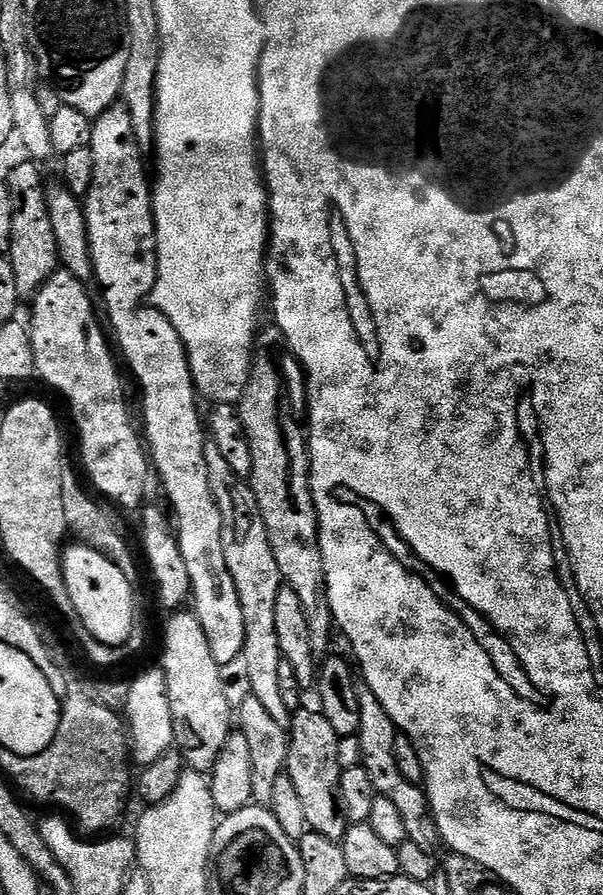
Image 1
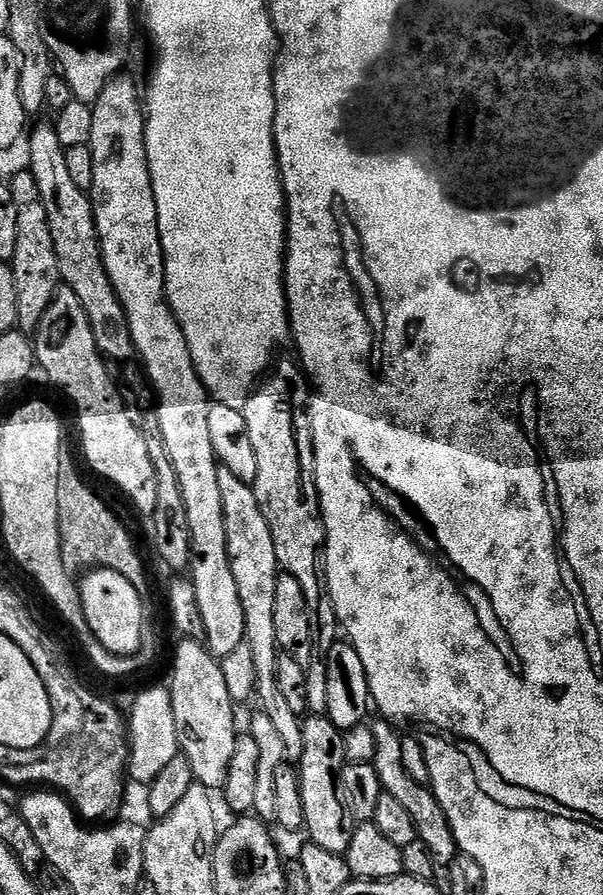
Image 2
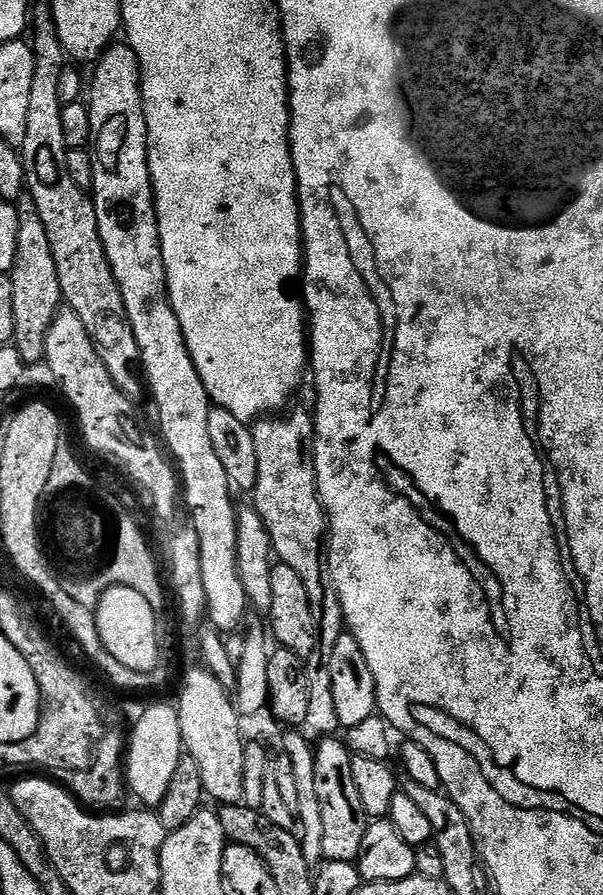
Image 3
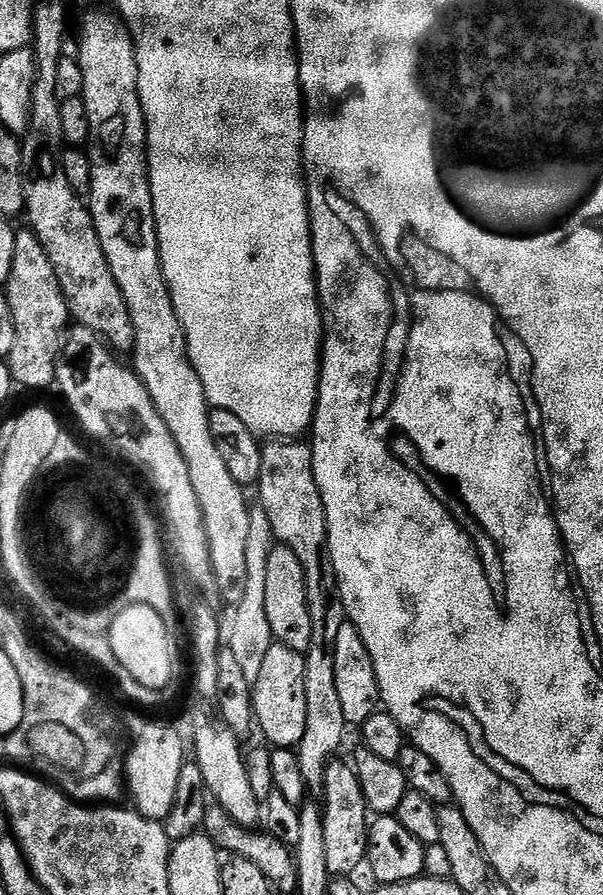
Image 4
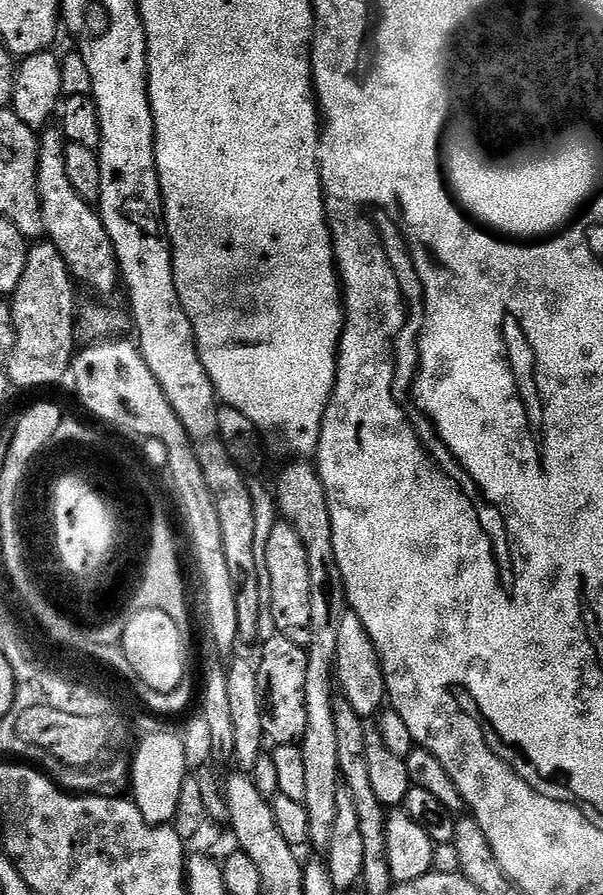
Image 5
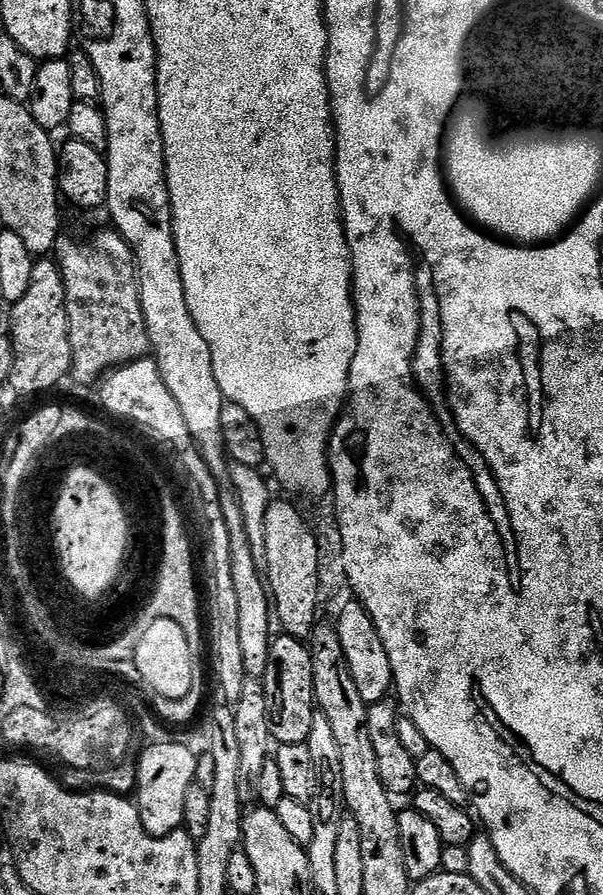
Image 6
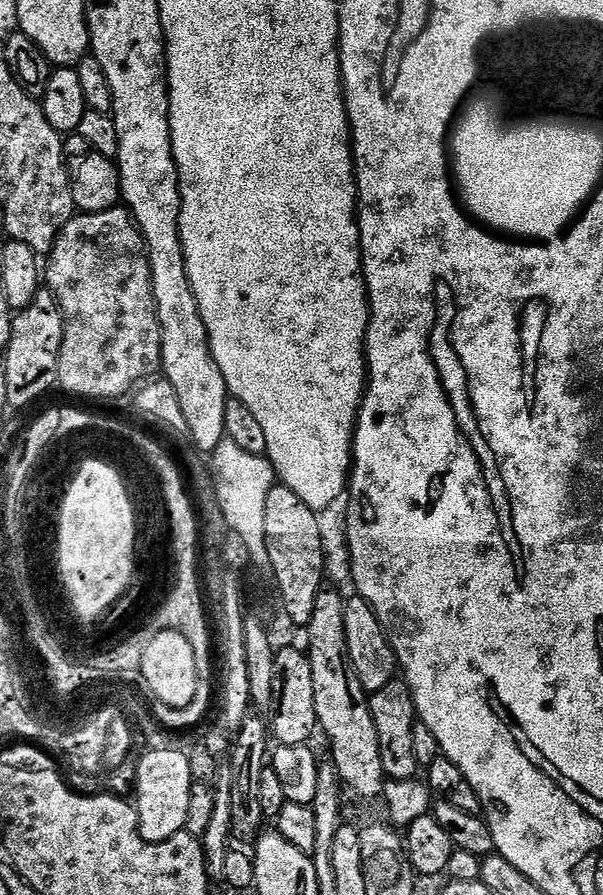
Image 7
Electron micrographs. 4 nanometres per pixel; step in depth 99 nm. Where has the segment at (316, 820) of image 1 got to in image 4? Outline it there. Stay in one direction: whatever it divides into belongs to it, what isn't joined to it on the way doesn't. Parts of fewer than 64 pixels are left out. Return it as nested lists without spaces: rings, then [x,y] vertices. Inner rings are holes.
[[[341,758],[329,760],[322,793],[324,829],[326,830],[326,866],[333,877],[351,877],[356,867],[365,863],[368,854],[370,813],[358,774],[351,763]]]

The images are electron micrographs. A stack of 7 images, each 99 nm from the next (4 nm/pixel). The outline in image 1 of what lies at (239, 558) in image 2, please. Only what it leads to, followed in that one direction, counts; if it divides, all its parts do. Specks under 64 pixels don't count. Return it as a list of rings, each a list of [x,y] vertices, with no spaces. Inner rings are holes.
[[[210,442],[205,443],[204,453],[212,497],[216,500],[218,510],[222,514],[222,550],[226,554],[226,570],[230,570],[230,578],[234,578],[234,590],[238,590],[238,602],[242,602],[242,622],[246,622],[242,665],[244,664],[244,672],[248,675],[248,684],[252,687],[249,688],[250,694],[258,698],[258,702],[262,702],[262,707],[269,712],[270,718],[274,718],[274,722],[278,722],[278,726],[287,729],[292,722],[292,713],[288,710],[289,697],[284,696],[282,677],[278,674],[282,657],[278,646],[278,633],[274,626],[274,606],[278,603],[278,590],[282,587],[282,581],[278,562],[274,562],[274,550],[270,550],[266,522],[262,522],[262,514],[258,510],[258,498],[254,498],[251,483],[245,477],[234,474],[234,469],[226,462],[226,458],[222,458],[218,446]]]

